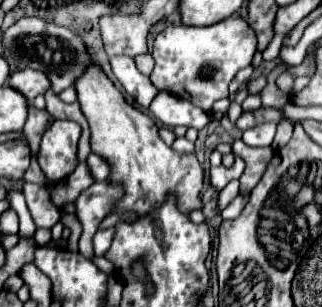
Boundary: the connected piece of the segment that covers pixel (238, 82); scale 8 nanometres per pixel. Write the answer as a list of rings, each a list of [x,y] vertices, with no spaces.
[[[248,66],[248,68],[240,70],[240,72],[234,76],[232,84],[230,84],[230,94],[236,94],[236,92],[240,90],[240,86],[244,86],[244,84],[248,82],[248,78],[250,78],[250,76],[252,76],[252,66]]]

